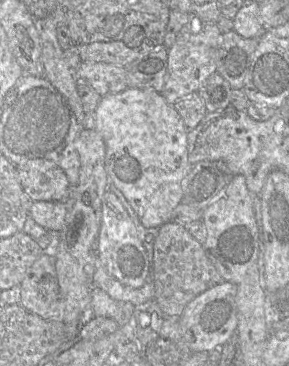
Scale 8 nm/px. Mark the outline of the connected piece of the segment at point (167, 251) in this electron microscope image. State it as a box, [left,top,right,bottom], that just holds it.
[152,221,223,317]

